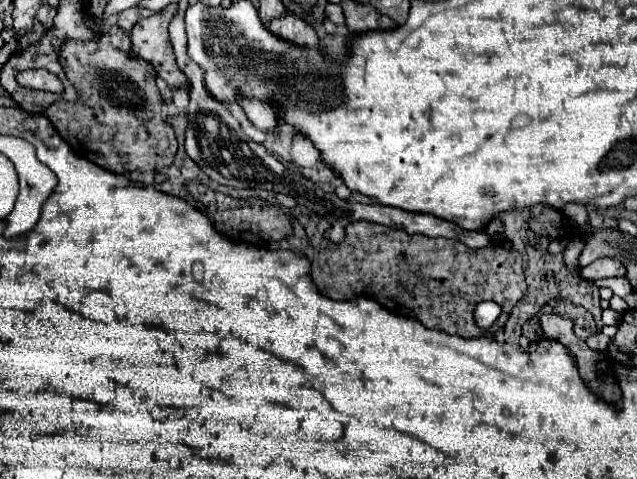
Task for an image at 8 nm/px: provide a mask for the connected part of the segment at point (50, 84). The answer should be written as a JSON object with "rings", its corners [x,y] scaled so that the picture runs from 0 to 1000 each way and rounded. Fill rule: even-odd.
{"rings":[[[39,144],[27,152],[27,173],[46,186],[64,186],[80,194],[99,194],[99,177],[89,165],[89,157],[71,148],[71,144]]]}

